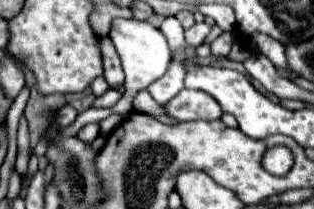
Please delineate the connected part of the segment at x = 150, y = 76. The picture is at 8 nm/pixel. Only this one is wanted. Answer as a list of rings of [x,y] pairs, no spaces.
[[[116,19],[116,21],[112,23],[110,39],[112,39],[112,43],[114,43],[114,47],[116,47],[116,51],[118,51],[118,55],[120,55],[120,59],[122,59],[122,67],[124,67],[124,73],[126,73],[126,91],[124,91],[124,95],[122,95],[122,99],[120,99],[114,107],[110,107],[110,109],[88,109],[88,111],[80,113],[78,119],[76,119],[76,123],[74,123],[70,129],[64,131],[66,135],[78,133],[78,129],[84,127],[86,123],[98,123],[98,121],[110,117],[112,113],[126,113],[128,109],[132,109],[132,101],[134,101],[136,93],[142,91],[142,89],[146,89],[146,87],[148,87],[150,83],[154,83],[156,79],[160,79],[160,77],[166,73],[168,65],[170,65],[170,59],[172,59],[172,57],[170,57],[170,47],[168,47],[166,37],[164,37],[156,27],[152,27],[152,25],[146,23],[146,21]]]

